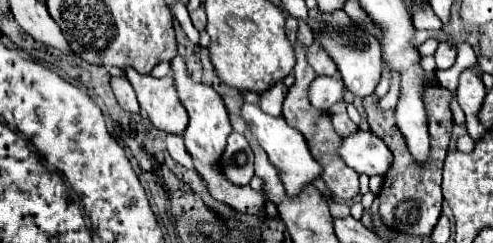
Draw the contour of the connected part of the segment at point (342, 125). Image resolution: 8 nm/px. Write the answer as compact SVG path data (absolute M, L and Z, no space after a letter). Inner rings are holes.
M339 101L339 103L335 103L331 109L329 109L329 113L331 113L331 117L333 117L333 127L335 127L335 131L339 133L339 135L351 135L353 131L357 131L359 129L359 125L355 125L351 119L349 119L349 115L347 115L347 111L345 111L345 101Z

